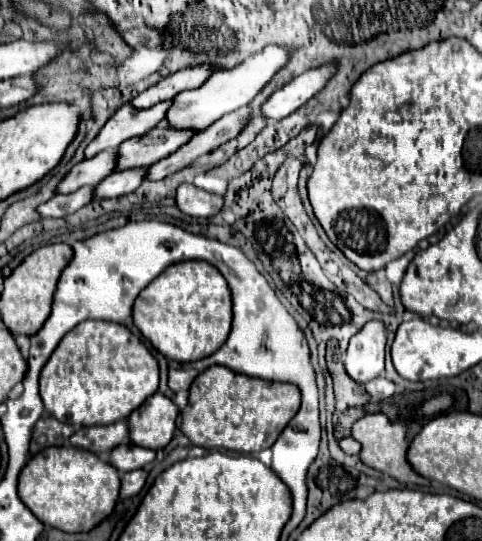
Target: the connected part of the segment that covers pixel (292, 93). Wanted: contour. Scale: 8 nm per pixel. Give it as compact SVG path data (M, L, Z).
M309 70L287 82L283 88L275 90L261 106L263 118L267 122L283 120L285 116L301 108L325 86L327 74L331 74L331 70Z

